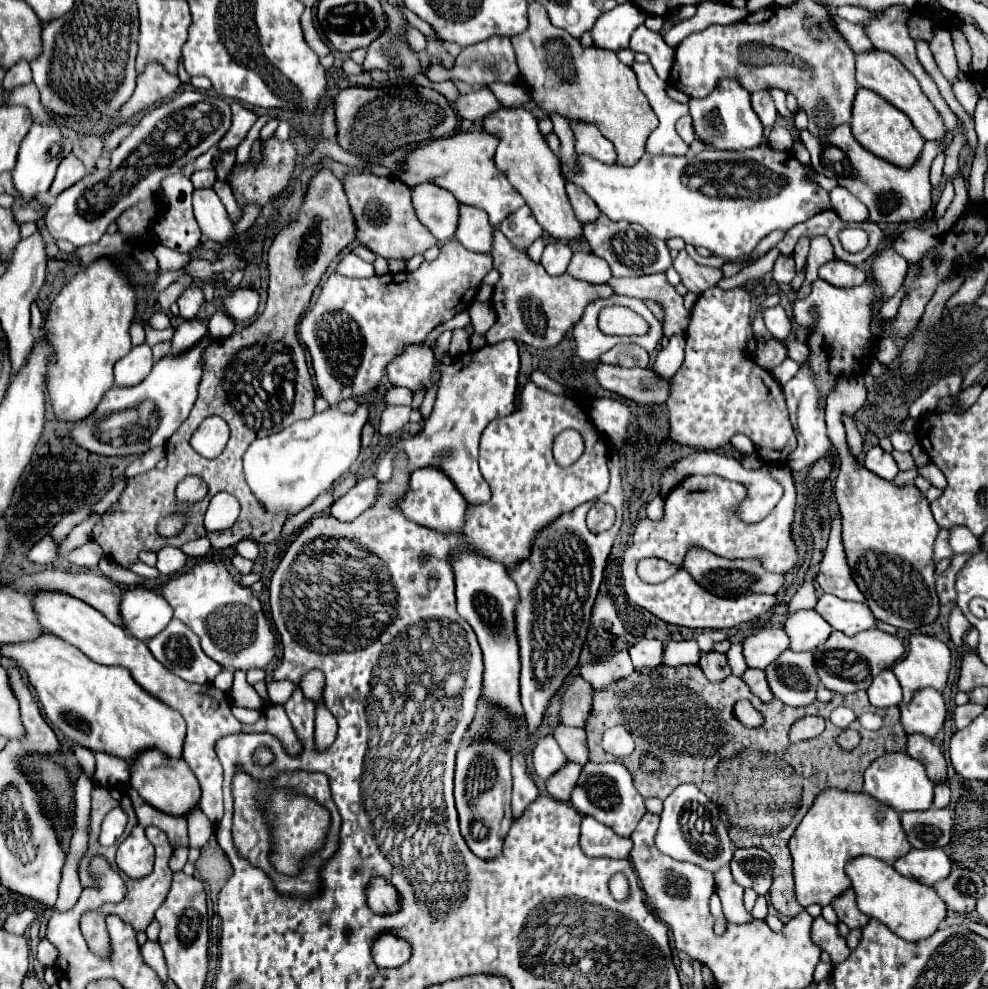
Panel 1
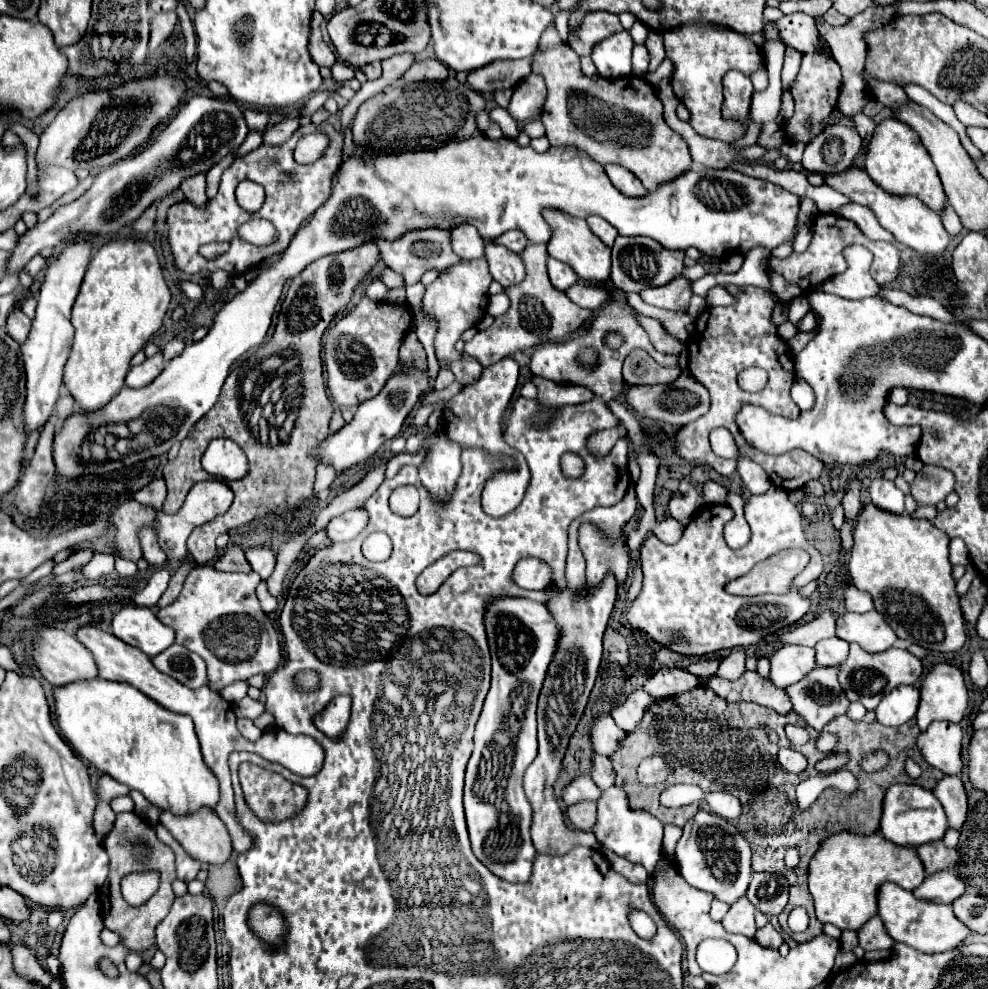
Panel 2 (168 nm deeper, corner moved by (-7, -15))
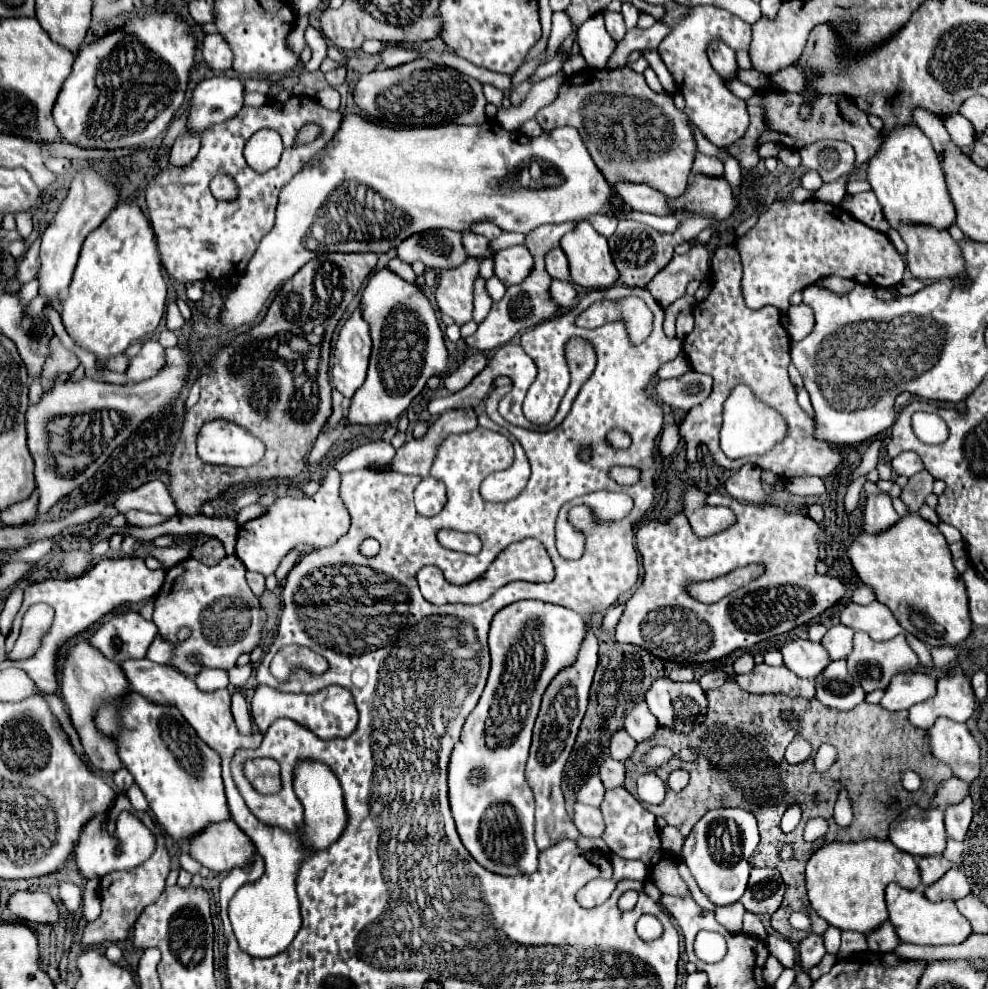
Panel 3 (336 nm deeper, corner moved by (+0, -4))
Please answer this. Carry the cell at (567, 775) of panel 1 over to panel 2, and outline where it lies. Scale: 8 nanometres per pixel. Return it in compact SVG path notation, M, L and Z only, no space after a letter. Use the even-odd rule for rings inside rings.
M584 800L584 802L578 802L578 804L570 804L566 808L566 816L568 816L568 820L574 828L590 832L592 824L596 822L596 802Z

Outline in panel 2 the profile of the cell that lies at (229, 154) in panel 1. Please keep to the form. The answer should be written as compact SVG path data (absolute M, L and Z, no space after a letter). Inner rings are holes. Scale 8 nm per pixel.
M249 130L246 140L243 144L239 147L237 152L235 153L235 158L244 156L249 152L258 148L263 142L263 136L261 132L257 130Z

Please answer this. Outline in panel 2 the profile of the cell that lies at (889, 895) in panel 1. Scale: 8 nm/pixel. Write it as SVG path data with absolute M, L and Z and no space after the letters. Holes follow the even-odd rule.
M884 882L884 886L878 888L878 916L884 920L886 932L896 942L908 944L924 954L946 952L948 948L960 946L962 940L970 934L970 930L954 916L952 906L918 900L910 890L904 890L894 882Z

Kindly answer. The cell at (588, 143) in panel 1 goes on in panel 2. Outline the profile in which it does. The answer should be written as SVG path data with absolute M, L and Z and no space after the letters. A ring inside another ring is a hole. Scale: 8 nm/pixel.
M604 164L604 170L612 184L620 192L626 192L626 196L644 196L644 186L628 168L622 168L620 164Z

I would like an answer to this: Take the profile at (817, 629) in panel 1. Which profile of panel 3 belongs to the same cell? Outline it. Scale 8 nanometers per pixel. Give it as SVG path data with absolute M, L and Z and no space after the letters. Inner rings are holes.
M839 623L827 631L821 643L829 651L831 659L845 659L853 651L853 635L855 631L851 627L845 627Z

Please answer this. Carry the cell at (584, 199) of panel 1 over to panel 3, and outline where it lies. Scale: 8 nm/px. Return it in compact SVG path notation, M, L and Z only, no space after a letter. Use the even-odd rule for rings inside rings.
M591 215L589 217L589 223L603 237L611 237L613 231L615 231L615 227L617 227L617 219L615 217L609 217L609 215Z

